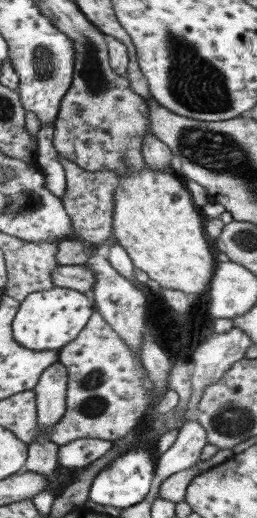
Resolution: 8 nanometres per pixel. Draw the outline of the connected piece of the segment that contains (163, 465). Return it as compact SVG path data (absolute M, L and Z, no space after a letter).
M195 419L181 428L172 446L158 456L157 474L150 497L159 494L161 485L167 478L202 460L203 450L209 443L207 434L208 431Z

